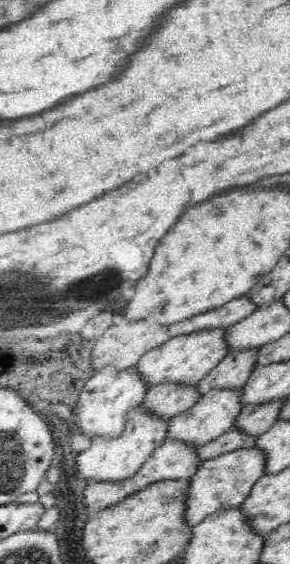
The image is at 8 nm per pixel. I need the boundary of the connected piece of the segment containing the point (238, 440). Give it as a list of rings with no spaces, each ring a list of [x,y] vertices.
[[[232,427],[220,437],[214,438],[204,445],[199,445],[200,459],[207,461],[217,458],[221,454],[252,448],[255,447],[257,440],[257,437],[248,436],[243,431],[239,431],[237,427]]]

